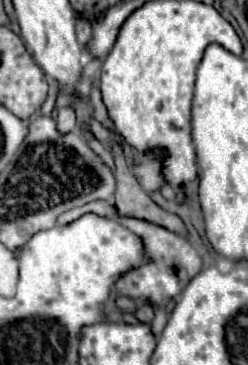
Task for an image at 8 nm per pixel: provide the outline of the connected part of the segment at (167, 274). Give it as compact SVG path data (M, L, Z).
M96 200L92 202L92 212L98 214L98 216L104 216L104 218L112 218L112 220L118 220L120 224L124 224L128 230L132 230L144 244L144 252L146 252L146 262L148 264L142 264L140 268L132 268L128 270L116 284L116 292L122 294L122 296L130 296L130 298L138 298L142 302L152 302L154 306L158 306L162 300L166 298L176 298L182 288L200 272L202 268L202 258L198 256L198 252L194 250L194 246L184 238L184 236L178 236L174 232L168 232L166 228L158 226L158 224L152 224L152 222L146 222L146 220L138 220L138 218L126 218L126 216L120 216L116 212L116 206L112 202L106 202L106 200Z

